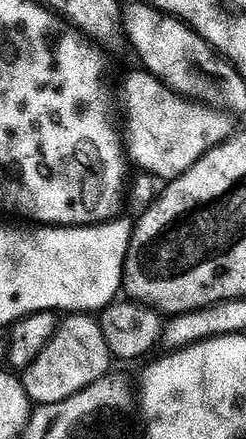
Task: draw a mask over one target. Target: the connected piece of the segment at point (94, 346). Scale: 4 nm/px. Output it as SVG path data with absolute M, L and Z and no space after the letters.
M72 314L61 321L57 334L50 340L45 350L23 371L22 381L25 392L35 405L58 404L74 396L87 385L101 380L111 371L110 363L112 363L110 348L107 346L107 340L104 338L102 328L99 327L97 321L88 314Z

